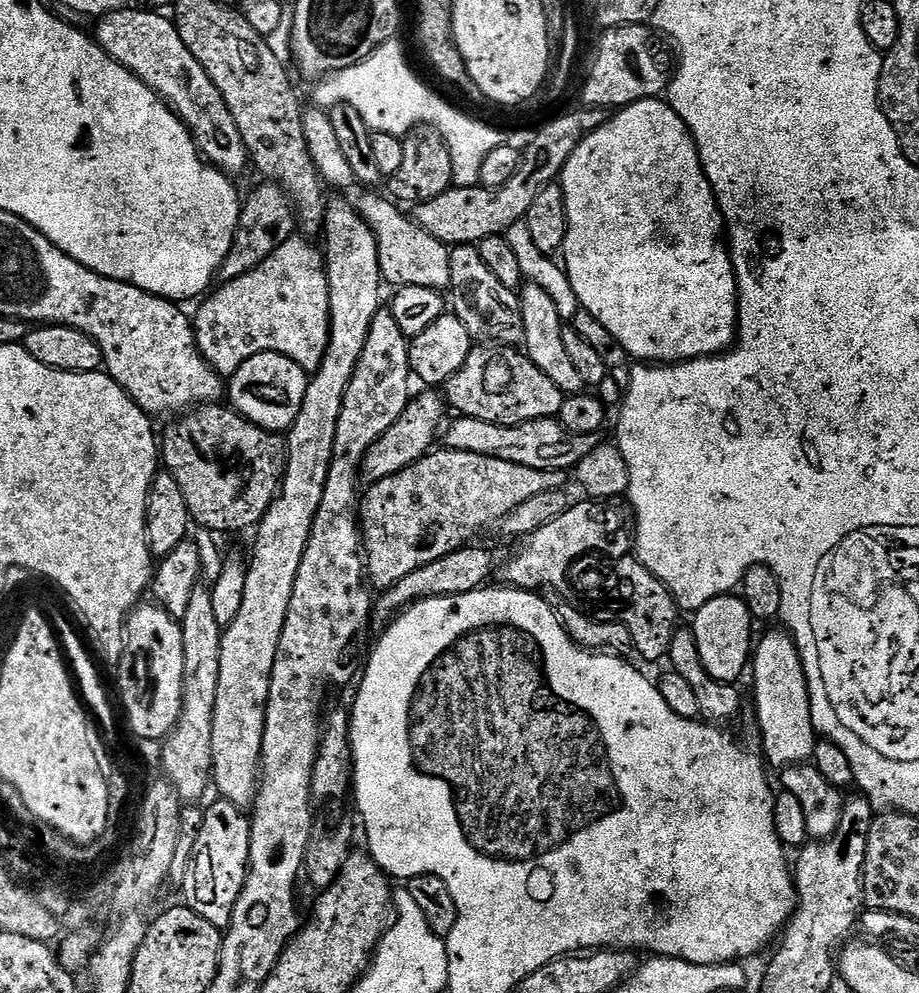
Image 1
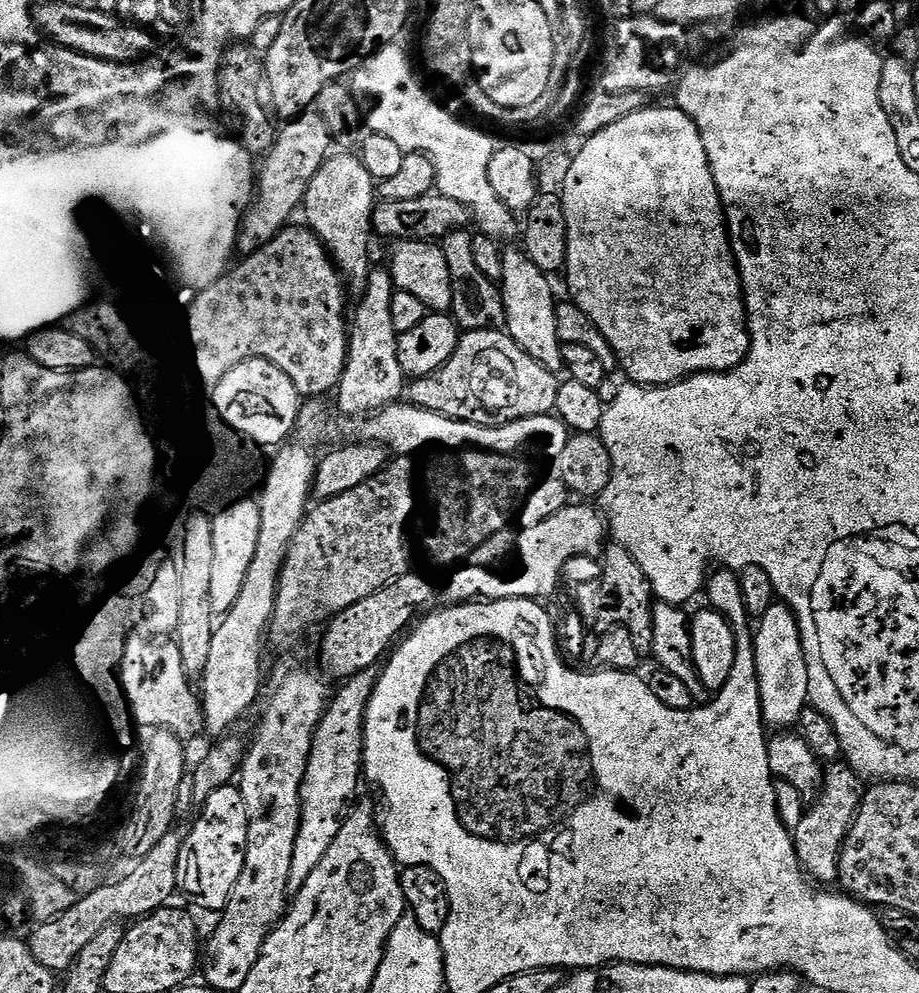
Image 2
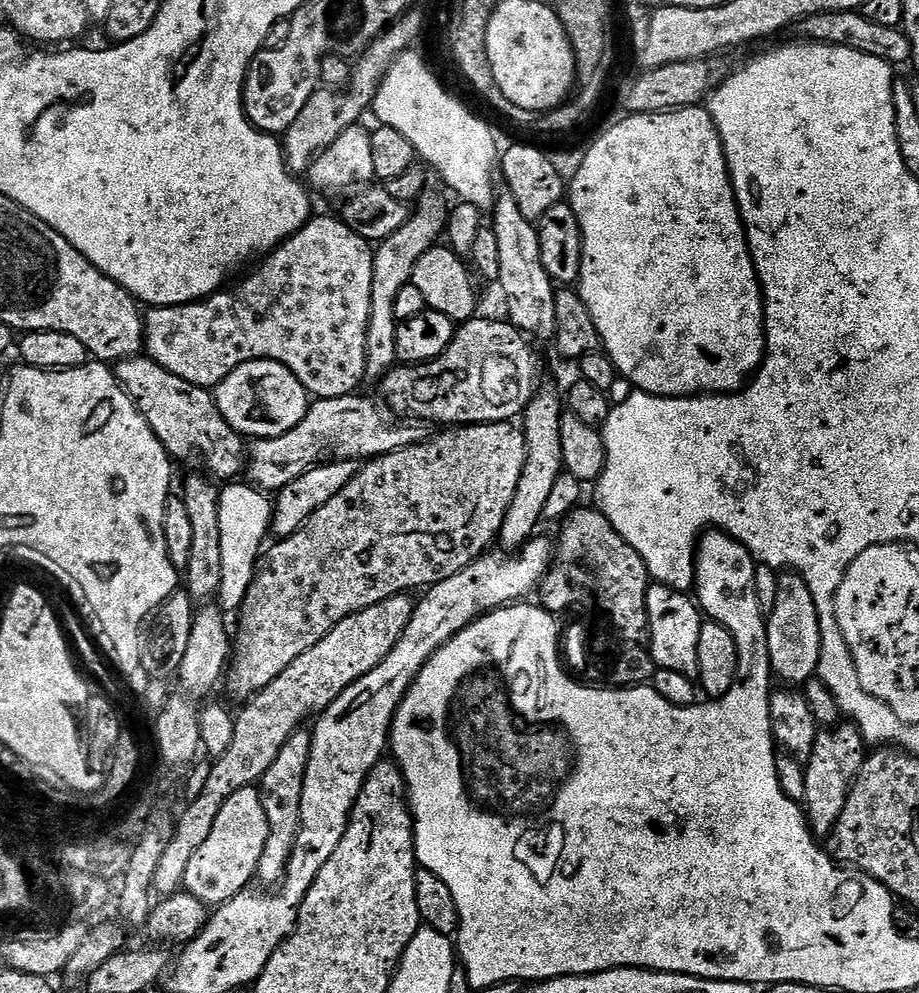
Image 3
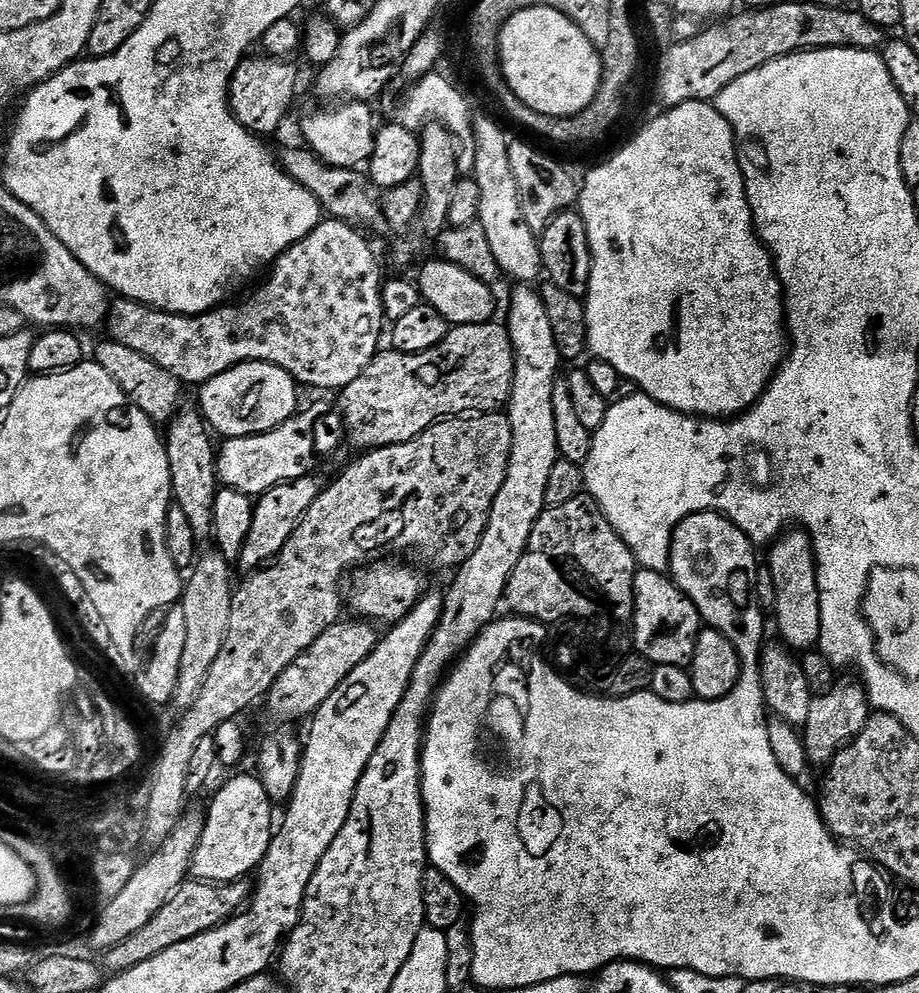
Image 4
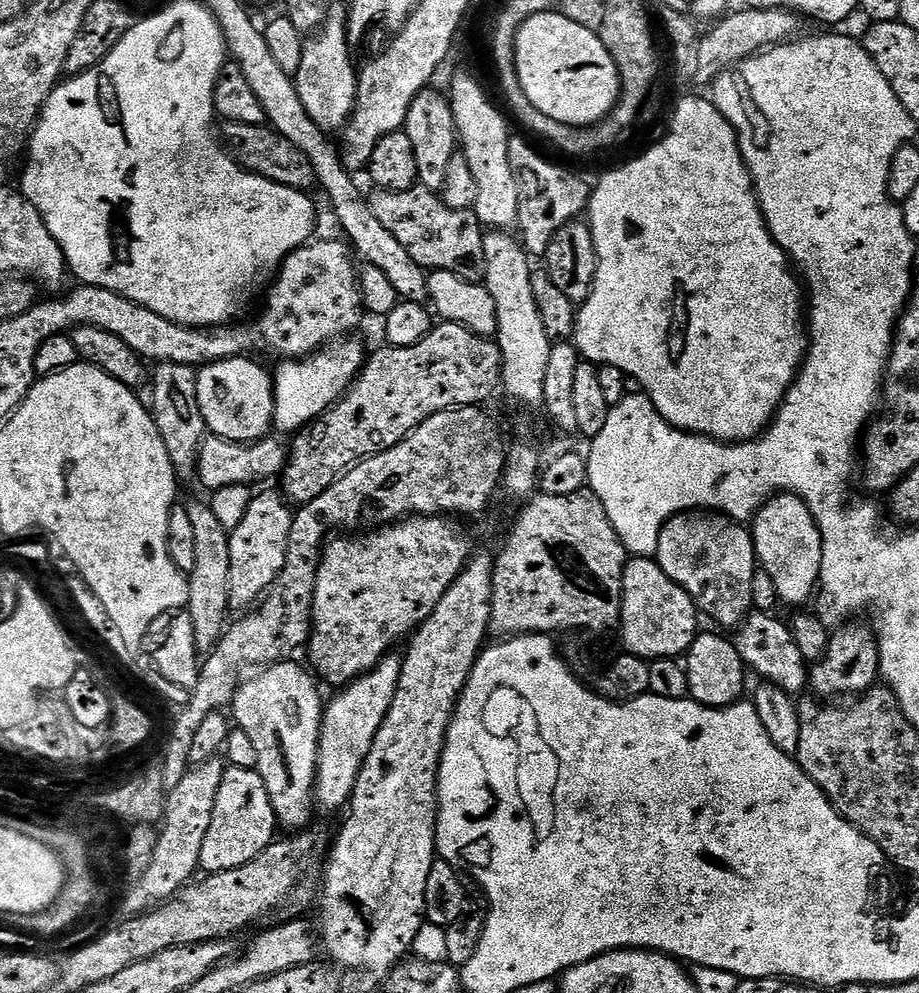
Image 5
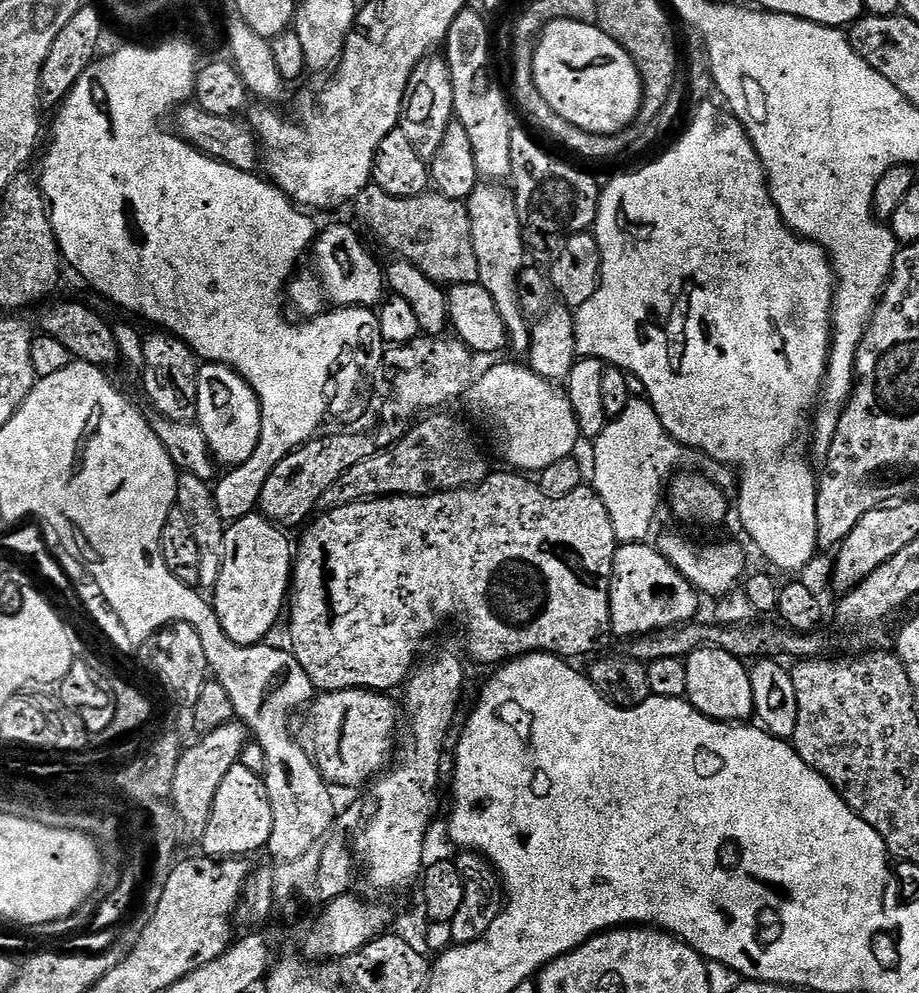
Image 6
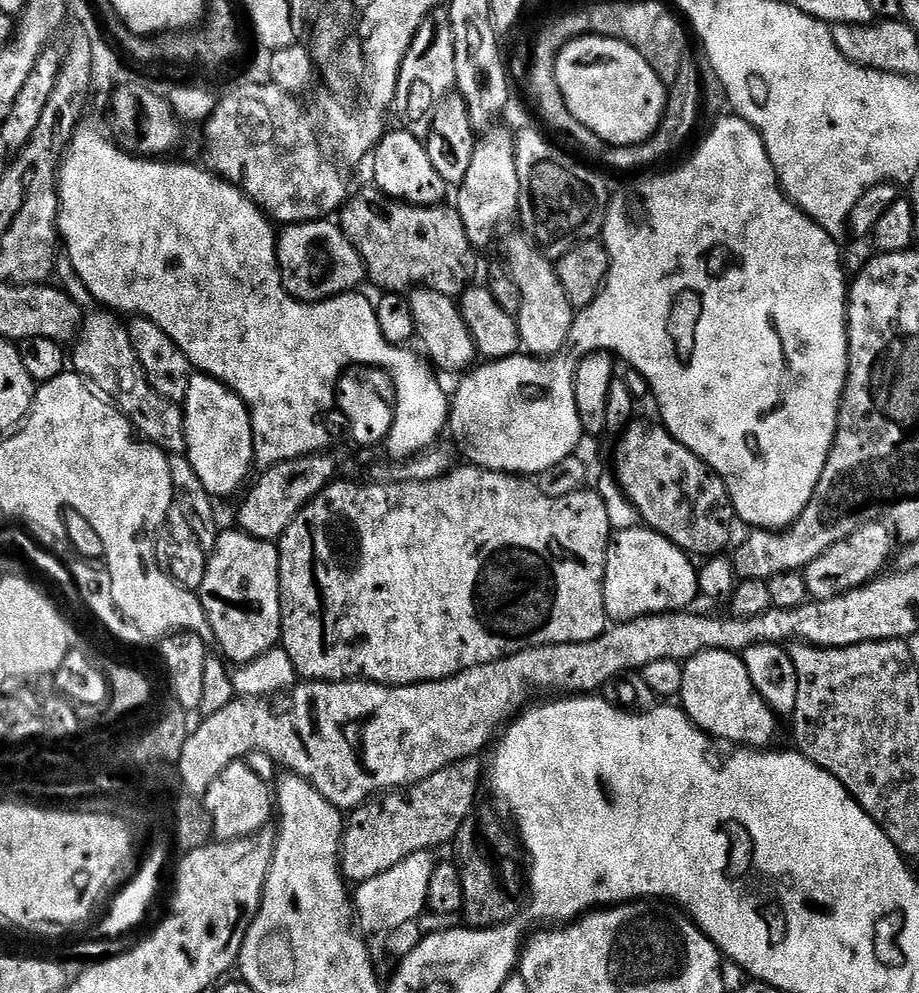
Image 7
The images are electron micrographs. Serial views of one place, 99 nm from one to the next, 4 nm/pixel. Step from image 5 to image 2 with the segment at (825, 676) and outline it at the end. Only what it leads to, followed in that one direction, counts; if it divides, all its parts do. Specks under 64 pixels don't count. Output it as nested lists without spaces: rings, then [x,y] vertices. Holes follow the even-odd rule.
[[[836,762],[825,771],[824,783],[815,797],[816,805],[811,805],[810,811],[794,828],[796,853],[800,858],[801,867],[813,881],[828,886],[840,875],[840,852],[848,841],[848,832],[860,811],[864,801],[866,784],[861,773],[847,762]]]

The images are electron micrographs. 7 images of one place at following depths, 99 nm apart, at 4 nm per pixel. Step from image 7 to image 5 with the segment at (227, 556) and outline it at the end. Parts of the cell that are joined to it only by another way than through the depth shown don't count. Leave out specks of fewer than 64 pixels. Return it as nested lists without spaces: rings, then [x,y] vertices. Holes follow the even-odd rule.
[[[279,491],[276,492],[260,492],[257,496],[255,493],[249,499],[246,514],[242,514],[242,522],[238,522],[238,526],[231,529],[228,537],[230,542],[228,602],[233,609],[251,609],[276,581],[286,562],[294,512],[286,503],[285,497]]]

